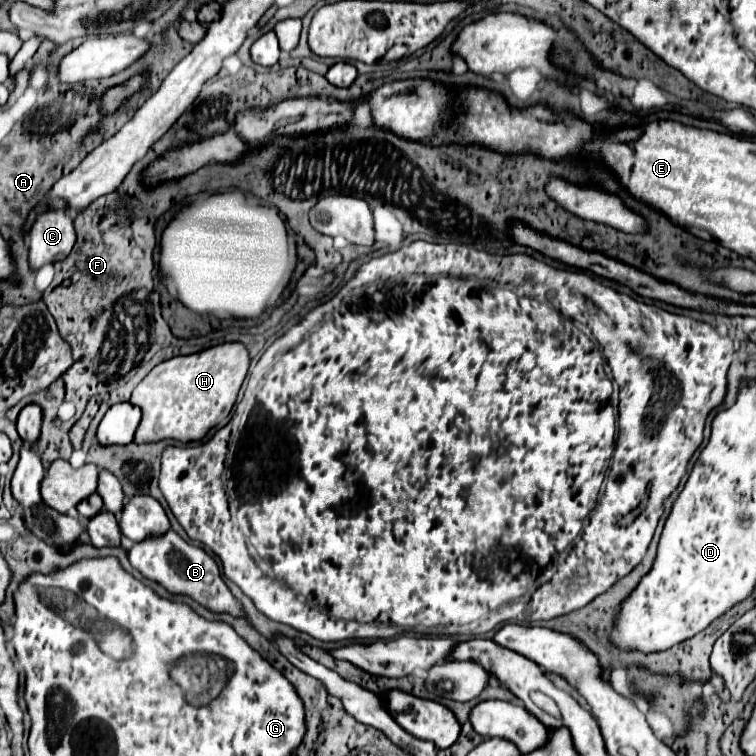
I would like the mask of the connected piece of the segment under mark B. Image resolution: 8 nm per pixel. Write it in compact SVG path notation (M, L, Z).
M169 530L169 532L167 532L165 536L161 536L161 538L147 538L145 542L133 544L131 550L129 550L129 562L131 562L131 566L133 566L135 570L139 570L147 580L161 584L161 586L163 586L167 592L171 592L171 594L189 596L191 600L199 602L203 608L207 608L207 610L211 610L211 612L215 612L215 614L231 614L233 618L245 618L245 620L249 620L249 616L245 614L241 602L231 594L231 590L227 588L227 584L223 582L221 570L219 570L217 562L215 562L203 548L193 546L193 544L187 544L187 542L185 542L177 532L173 532L173 530Z

